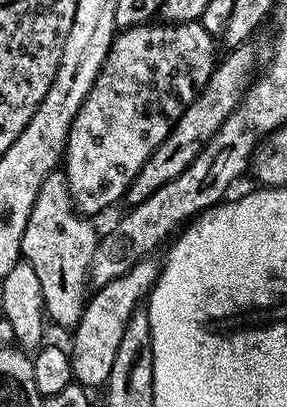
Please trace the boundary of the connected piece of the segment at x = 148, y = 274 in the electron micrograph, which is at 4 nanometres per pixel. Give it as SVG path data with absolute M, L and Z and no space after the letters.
M150 256L139 260L135 268L123 272L115 280L96 287L88 295L85 311L82 312L76 326L72 327L73 346L69 350L69 359L73 365L73 377L81 386L104 387L111 376L111 368L115 364L115 355L119 353L119 343L123 340L123 332L127 322L139 307L148 299L153 285L157 282L159 262Z

